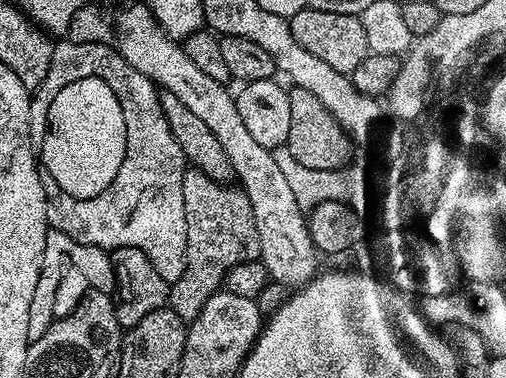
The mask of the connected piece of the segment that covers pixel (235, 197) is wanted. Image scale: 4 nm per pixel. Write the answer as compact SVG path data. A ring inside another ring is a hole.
M197 170L187 171L184 182L184 218L188 222L188 246L186 247L186 272L181 278L179 278L174 284L170 285L170 299L168 301L168 307L172 309L176 314L180 314L180 318L184 321L191 321L197 318L200 314L200 310L204 310L204 302L208 302L208 298L212 298L212 294L219 291L223 287L226 279L226 272L232 270L238 263L248 262L249 260L257 260L260 257L260 242L258 241L258 235L256 234L256 222L252 218L252 206L248 202L246 193L242 191L241 187L233 186L234 188L226 188L230 186L223 186L219 181L208 178L208 174L199 172Z

